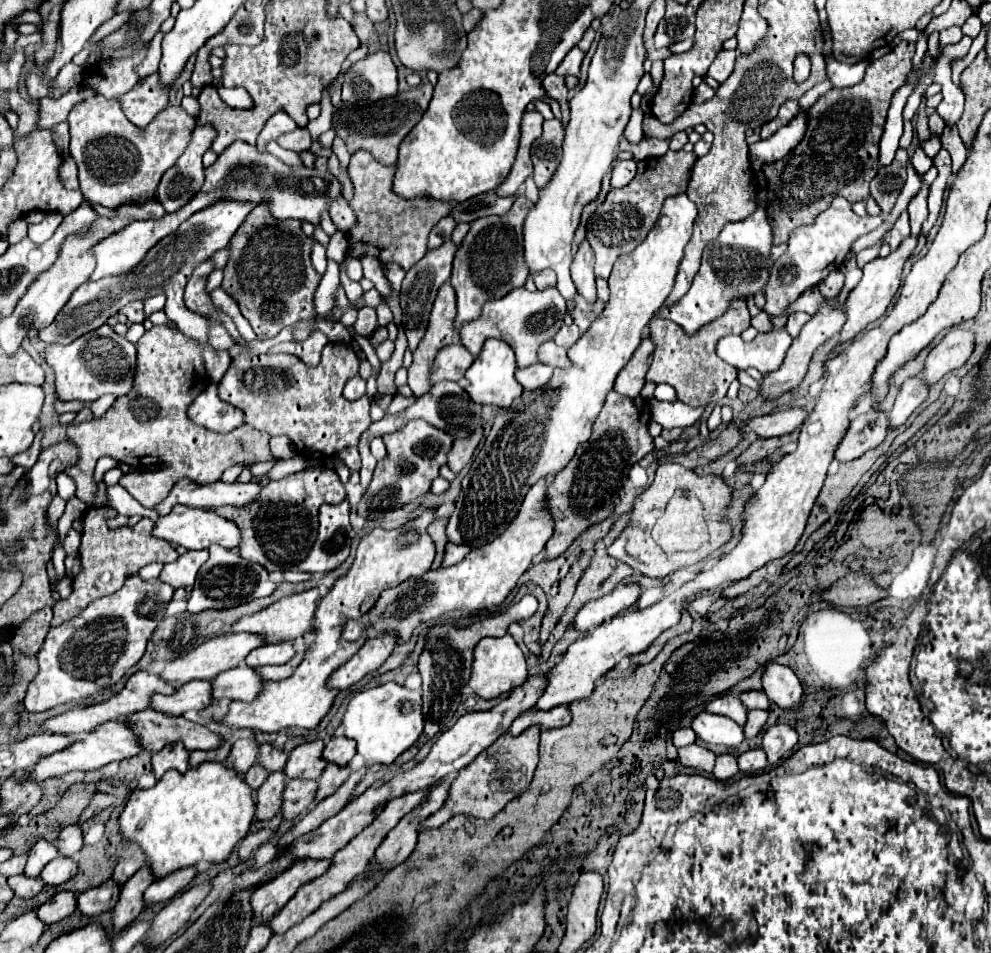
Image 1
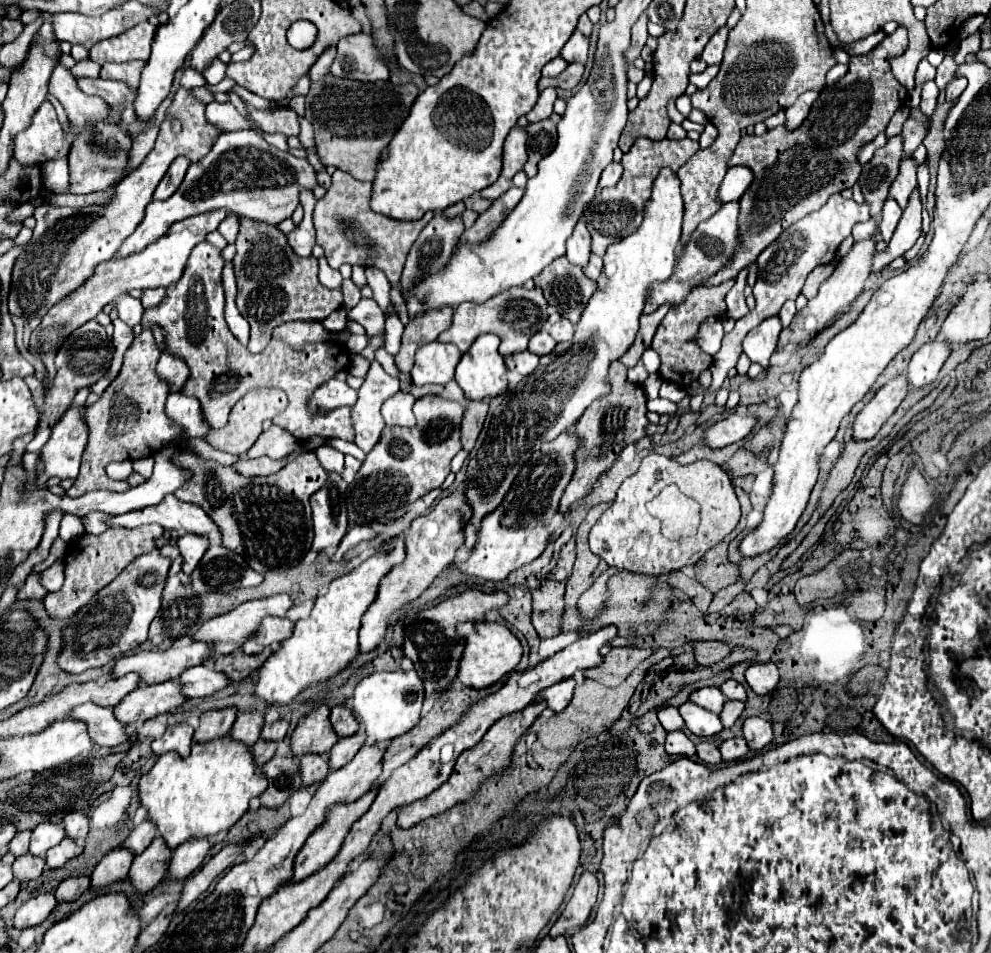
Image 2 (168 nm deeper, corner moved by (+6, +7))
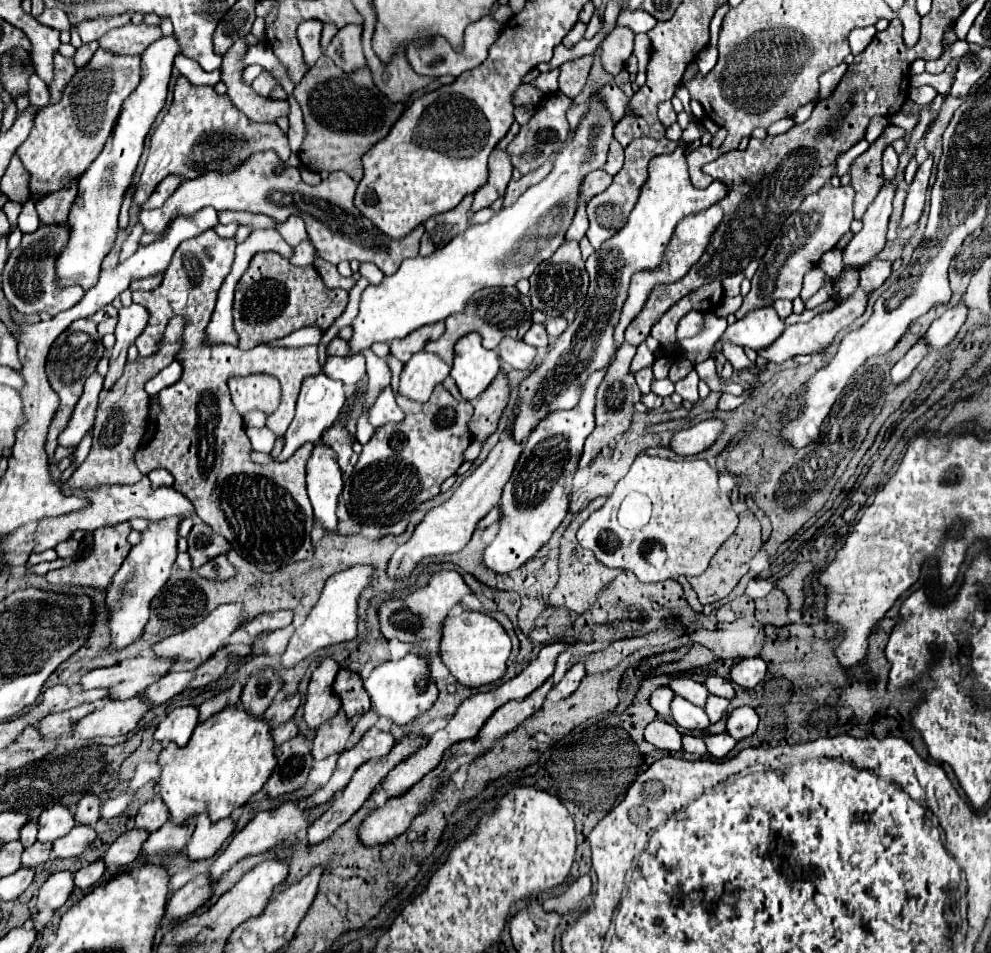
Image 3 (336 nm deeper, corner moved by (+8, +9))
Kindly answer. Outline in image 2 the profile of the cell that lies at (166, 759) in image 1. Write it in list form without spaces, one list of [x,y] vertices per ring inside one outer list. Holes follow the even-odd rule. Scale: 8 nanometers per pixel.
[[[188,723],[168,725],[166,733],[160,739],[154,739],[152,741],[152,751],[156,755],[168,753],[168,751],[178,751],[182,757],[188,757],[190,755],[192,733],[194,733],[194,729]]]

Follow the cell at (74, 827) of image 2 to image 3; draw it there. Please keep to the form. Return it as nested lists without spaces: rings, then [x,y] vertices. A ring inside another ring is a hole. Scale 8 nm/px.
[[[86,795],[74,809],[74,821],[78,825],[94,825],[100,819],[100,799],[94,795]]]

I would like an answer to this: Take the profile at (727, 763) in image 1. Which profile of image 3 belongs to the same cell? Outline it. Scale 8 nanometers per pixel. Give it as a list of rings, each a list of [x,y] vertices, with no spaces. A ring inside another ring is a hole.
[[[684,735],[684,739],[682,739],[682,745],[684,745],[684,751],[688,751],[688,753],[694,753],[694,755],[698,755],[698,757],[706,757],[706,755],[708,755],[706,743],[704,743],[704,739],[700,739],[700,737]]]

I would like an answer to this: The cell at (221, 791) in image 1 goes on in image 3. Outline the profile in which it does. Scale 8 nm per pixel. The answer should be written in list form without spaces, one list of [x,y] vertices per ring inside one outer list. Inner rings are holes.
[[[226,707],[200,723],[186,747],[168,743],[158,763],[162,767],[158,779],[160,797],[168,807],[170,821],[182,825],[200,813],[208,813],[212,823],[216,823],[228,817],[236,807],[242,807],[268,781],[276,767],[276,757],[266,721],[248,715],[240,707]]]

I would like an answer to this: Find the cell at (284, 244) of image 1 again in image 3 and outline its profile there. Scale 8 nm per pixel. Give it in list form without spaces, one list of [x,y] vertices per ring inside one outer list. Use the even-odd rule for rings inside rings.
[[[256,253],[248,271],[238,281],[234,295],[234,329],[240,335],[238,347],[248,351],[264,341],[282,339],[292,331],[314,323],[322,329],[328,329],[332,321],[344,311],[346,303],[348,291],[326,289],[312,265],[294,267],[278,253]]]

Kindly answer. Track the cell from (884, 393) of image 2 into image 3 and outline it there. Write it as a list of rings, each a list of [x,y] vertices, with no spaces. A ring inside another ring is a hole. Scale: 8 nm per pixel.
[[[920,339],[894,367],[892,367],[892,371],[890,371],[890,381],[892,381],[892,385],[900,385],[900,383],[904,383],[910,375],[912,375],[912,371],[918,367],[918,363],[924,359],[924,355],[926,355],[926,345],[924,345],[924,341]]]

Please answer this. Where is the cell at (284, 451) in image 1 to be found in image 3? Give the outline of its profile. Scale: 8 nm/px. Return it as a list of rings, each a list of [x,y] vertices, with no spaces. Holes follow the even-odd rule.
[[[250,411],[246,417],[244,417],[244,425],[246,427],[258,427],[262,429],[266,425],[266,415],[260,413],[260,411]]]

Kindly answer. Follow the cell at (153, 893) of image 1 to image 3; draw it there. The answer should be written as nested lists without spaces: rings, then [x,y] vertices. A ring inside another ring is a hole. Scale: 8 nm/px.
[[[206,813],[198,815],[196,829],[186,845],[188,861],[200,861],[200,859],[212,857],[232,831],[234,831],[232,819],[222,819],[220,823],[212,823]]]

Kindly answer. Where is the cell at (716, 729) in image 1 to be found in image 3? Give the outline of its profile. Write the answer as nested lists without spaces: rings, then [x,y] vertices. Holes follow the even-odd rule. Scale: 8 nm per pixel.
[[[674,697],[674,701],[672,701],[672,719],[682,729],[690,729],[690,731],[694,731],[694,729],[704,731],[710,725],[706,711],[702,707],[688,703],[682,697]]]

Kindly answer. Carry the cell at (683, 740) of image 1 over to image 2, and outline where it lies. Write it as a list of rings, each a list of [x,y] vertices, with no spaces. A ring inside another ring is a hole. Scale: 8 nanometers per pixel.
[[[670,705],[658,709],[658,719],[660,719],[660,723],[666,731],[678,731],[678,729],[684,727],[684,721],[682,721],[678,709],[670,707]]]

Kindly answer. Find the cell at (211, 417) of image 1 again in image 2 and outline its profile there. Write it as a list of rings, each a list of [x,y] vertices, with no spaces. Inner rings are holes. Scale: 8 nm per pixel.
[[[170,393],[166,399],[166,415],[184,429],[184,439],[202,439],[208,425],[204,423],[198,399],[184,393]]]

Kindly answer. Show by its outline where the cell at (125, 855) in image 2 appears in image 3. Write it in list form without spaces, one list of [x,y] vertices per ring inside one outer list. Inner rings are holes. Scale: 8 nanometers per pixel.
[[[132,829],[124,835],[120,835],[106,851],[106,855],[102,857],[106,869],[114,869],[114,867],[122,867],[122,865],[128,865],[132,863],[138,853],[140,853],[140,847],[142,843],[146,841],[148,833],[146,831],[140,831],[140,829]]]

